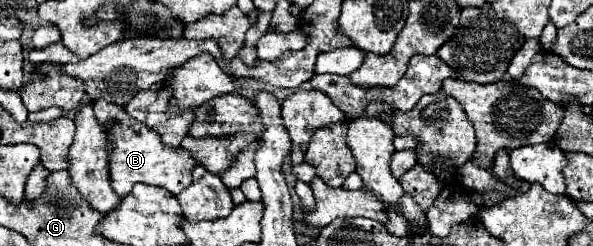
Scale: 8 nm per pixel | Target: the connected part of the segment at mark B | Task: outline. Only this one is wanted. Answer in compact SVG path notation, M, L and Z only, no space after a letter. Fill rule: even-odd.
M105 99L93 101L93 111L99 123L105 127L107 139L111 143L109 151L109 179L111 187L119 197L129 195L135 183L149 183L159 185L171 191L173 195L179 195L185 187L191 183L191 169L195 165L195 159L185 149L171 149L161 143L161 137L149 129L143 123L137 123L135 119L123 115L123 107L115 103L107 103Z

